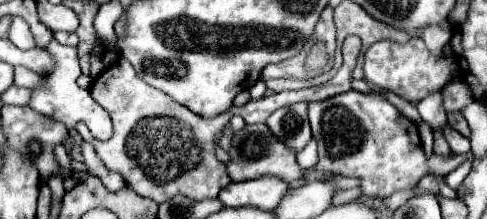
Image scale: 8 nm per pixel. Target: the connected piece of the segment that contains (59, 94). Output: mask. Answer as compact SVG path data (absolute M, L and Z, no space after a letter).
M55 39L49 43L47 51L51 53L51 57L55 59L53 69L43 75L43 85L41 87L33 87L31 89L31 99L29 99L29 107L41 115L47 115L51 119L57 119L61 123L67 125L67 129L75 129L77 123L85 123L91 131L91 135L99 141L107 141L113 133L111 127L111 117L107 115L107 111L103 111L103 107L99 107L87 89L81 89L77 85L77 79L81 75L81 67L79 67L79 57L77 57L77 49L75 47L63 47L59 45Z

